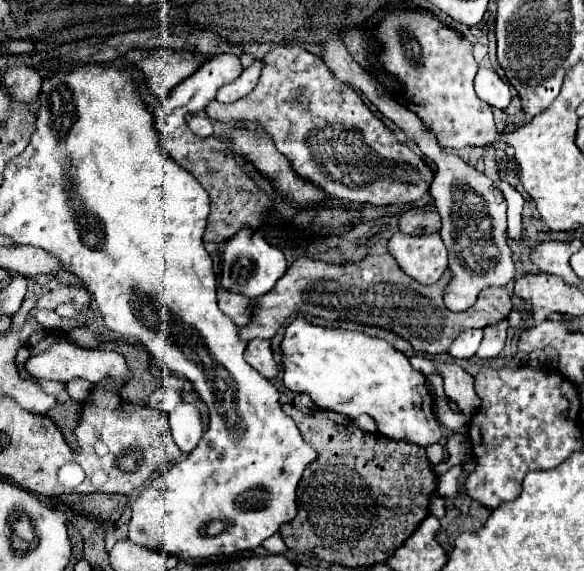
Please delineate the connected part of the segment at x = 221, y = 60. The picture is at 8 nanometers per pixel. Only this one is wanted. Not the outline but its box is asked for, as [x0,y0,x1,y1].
[155,54,243,138]

